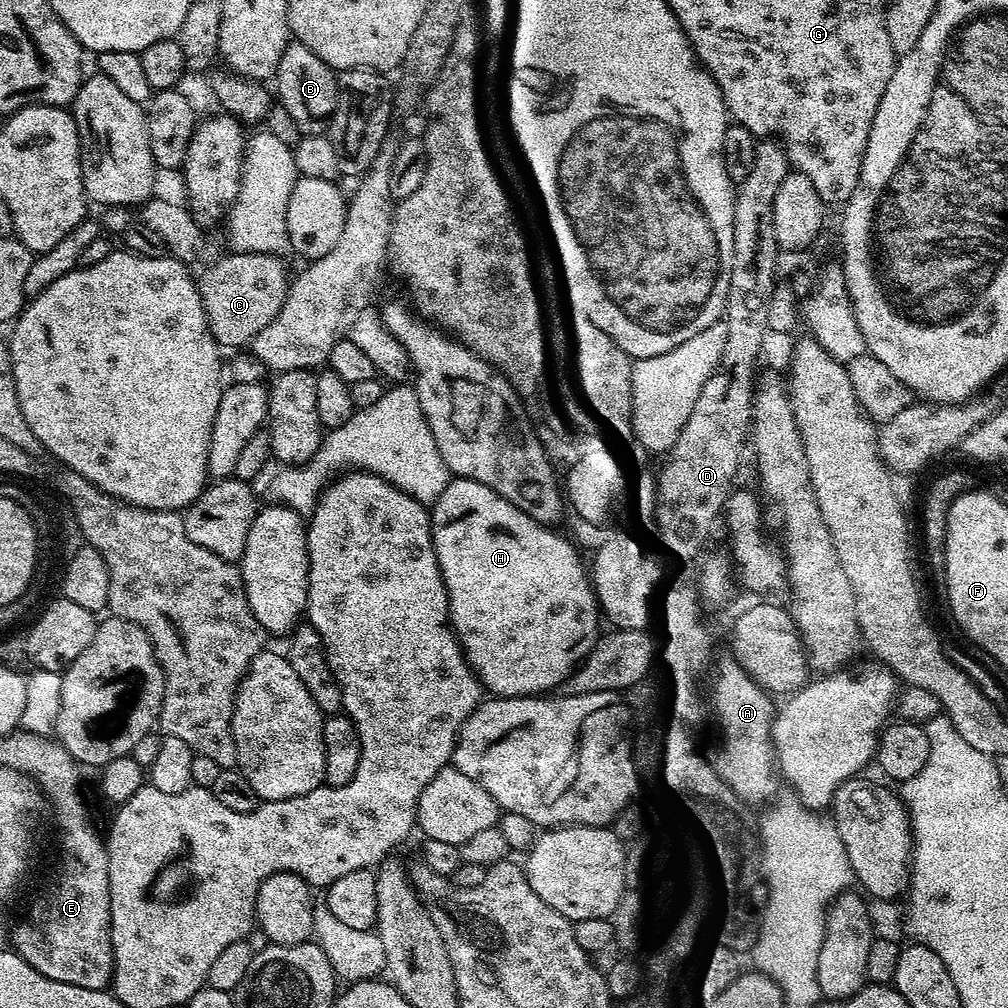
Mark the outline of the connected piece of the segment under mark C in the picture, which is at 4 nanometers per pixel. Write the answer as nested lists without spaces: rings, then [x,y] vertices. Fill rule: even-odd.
[[[232,252],[221,258],[217,264],[212,264],[201,276],[198,276],[198,289],[200,302],[204,311],[204,321],[208,323],[208,330],[212,333],[212,339],[221,349],[243,349],[251,345],[253,338],[257,336],[278,314],[282,308],[282,302],[288,293],[290,272],[284,269],[284,260],[278,256],[267,256],[253,252]]]

